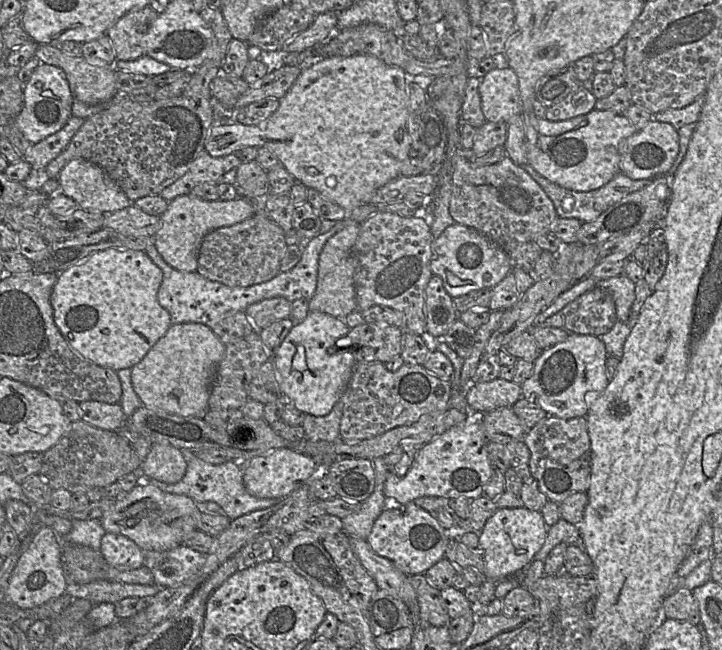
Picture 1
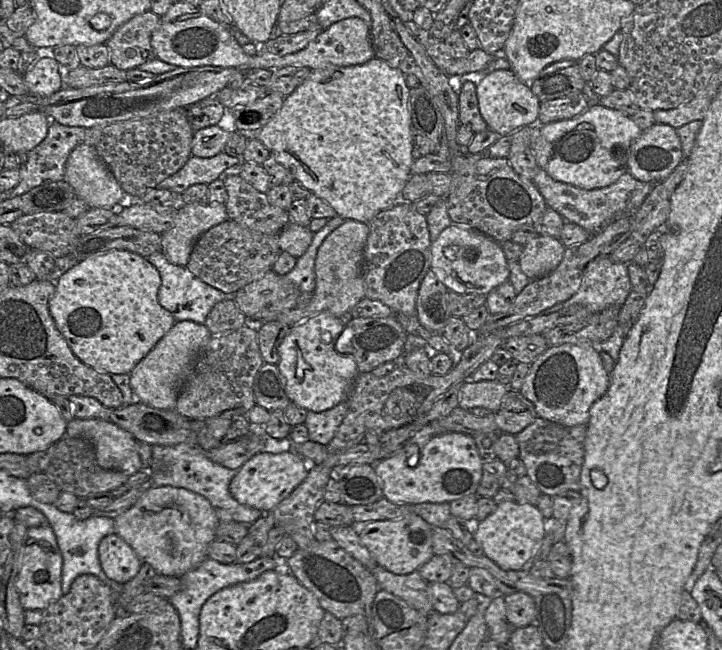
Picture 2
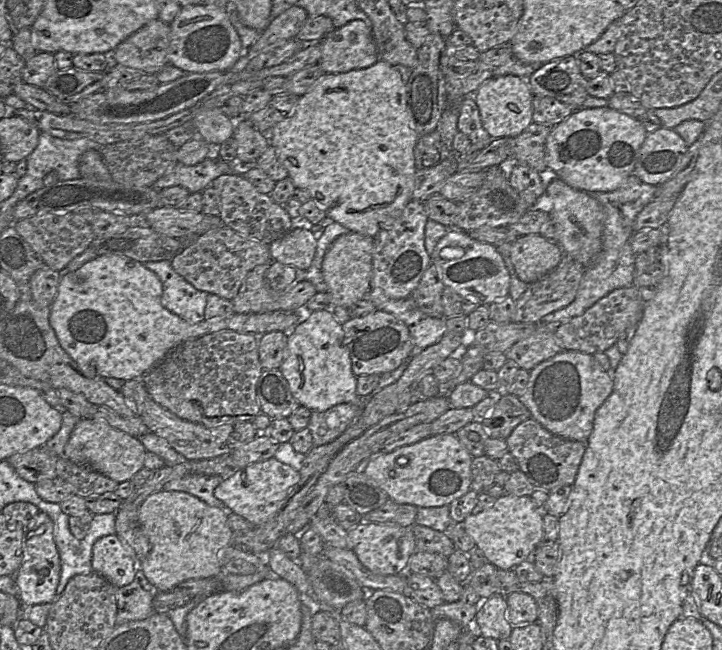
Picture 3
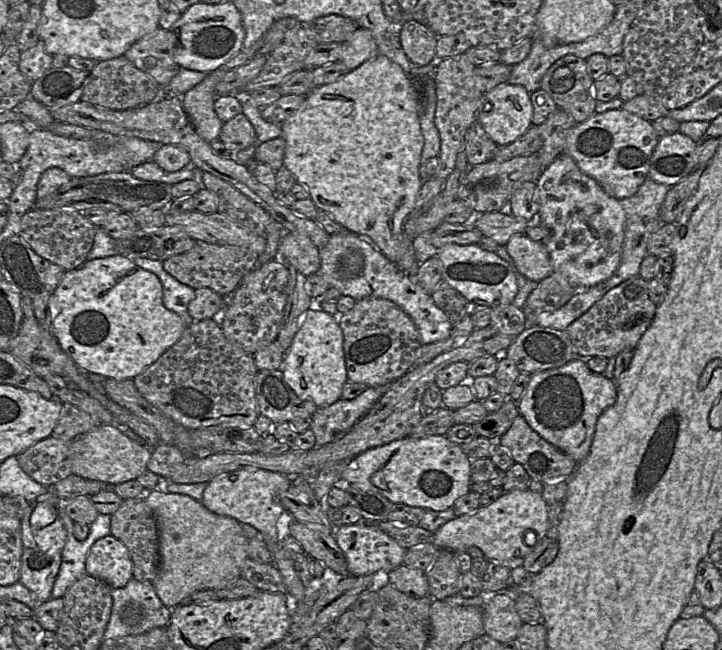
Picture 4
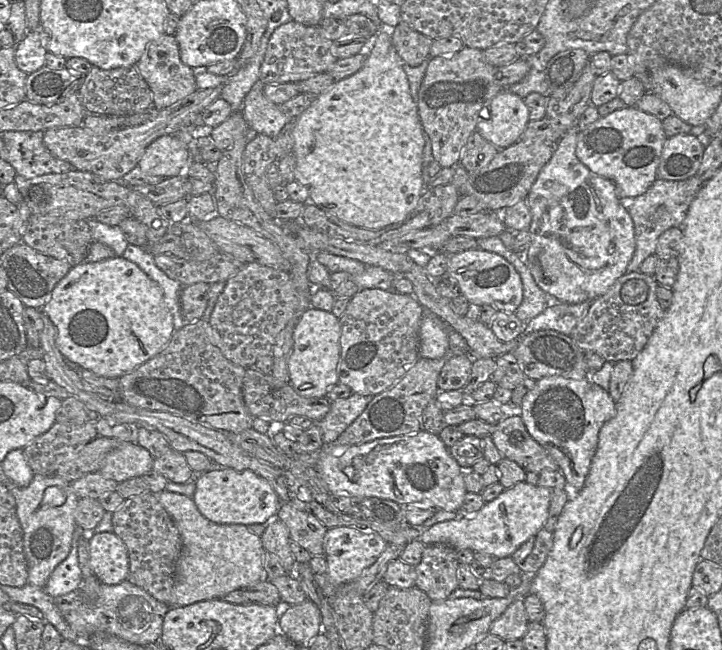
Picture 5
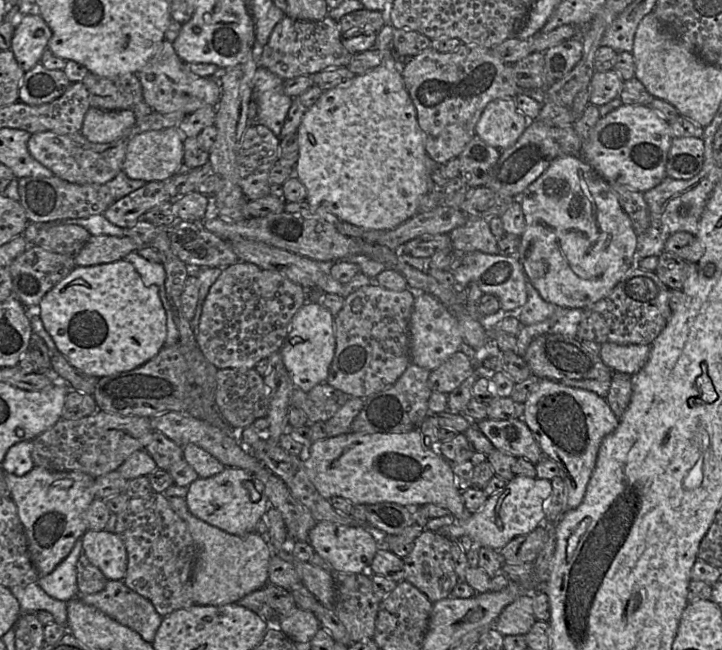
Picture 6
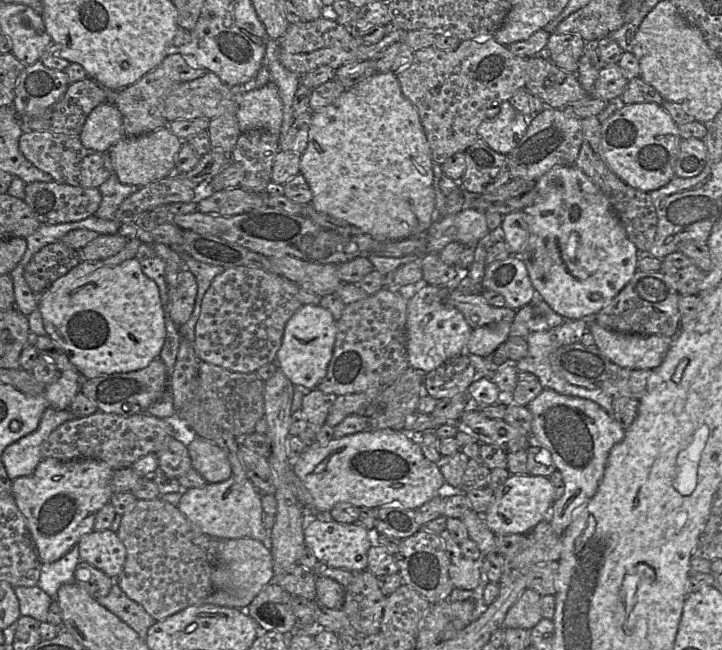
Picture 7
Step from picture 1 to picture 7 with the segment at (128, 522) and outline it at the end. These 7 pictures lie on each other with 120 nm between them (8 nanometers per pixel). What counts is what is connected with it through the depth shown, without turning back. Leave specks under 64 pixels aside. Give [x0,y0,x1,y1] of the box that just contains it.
[211,538,272,611]

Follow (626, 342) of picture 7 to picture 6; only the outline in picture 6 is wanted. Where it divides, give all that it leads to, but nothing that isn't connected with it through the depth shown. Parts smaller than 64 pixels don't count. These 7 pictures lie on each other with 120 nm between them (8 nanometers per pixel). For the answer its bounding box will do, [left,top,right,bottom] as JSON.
[600,342,650,375]

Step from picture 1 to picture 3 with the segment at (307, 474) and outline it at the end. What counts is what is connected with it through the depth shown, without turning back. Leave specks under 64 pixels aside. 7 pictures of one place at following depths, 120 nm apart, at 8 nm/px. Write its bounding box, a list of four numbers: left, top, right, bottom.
[214,456,299,525]

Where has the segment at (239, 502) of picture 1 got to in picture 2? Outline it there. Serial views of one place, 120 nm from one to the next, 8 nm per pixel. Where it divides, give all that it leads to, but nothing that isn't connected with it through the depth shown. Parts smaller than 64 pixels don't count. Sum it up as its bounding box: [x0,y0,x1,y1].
[145,443,264,525]

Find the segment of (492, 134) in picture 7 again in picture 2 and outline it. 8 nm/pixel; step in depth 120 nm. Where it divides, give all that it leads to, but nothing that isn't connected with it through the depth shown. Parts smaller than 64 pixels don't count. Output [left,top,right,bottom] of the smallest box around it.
[461,69,540,136]

